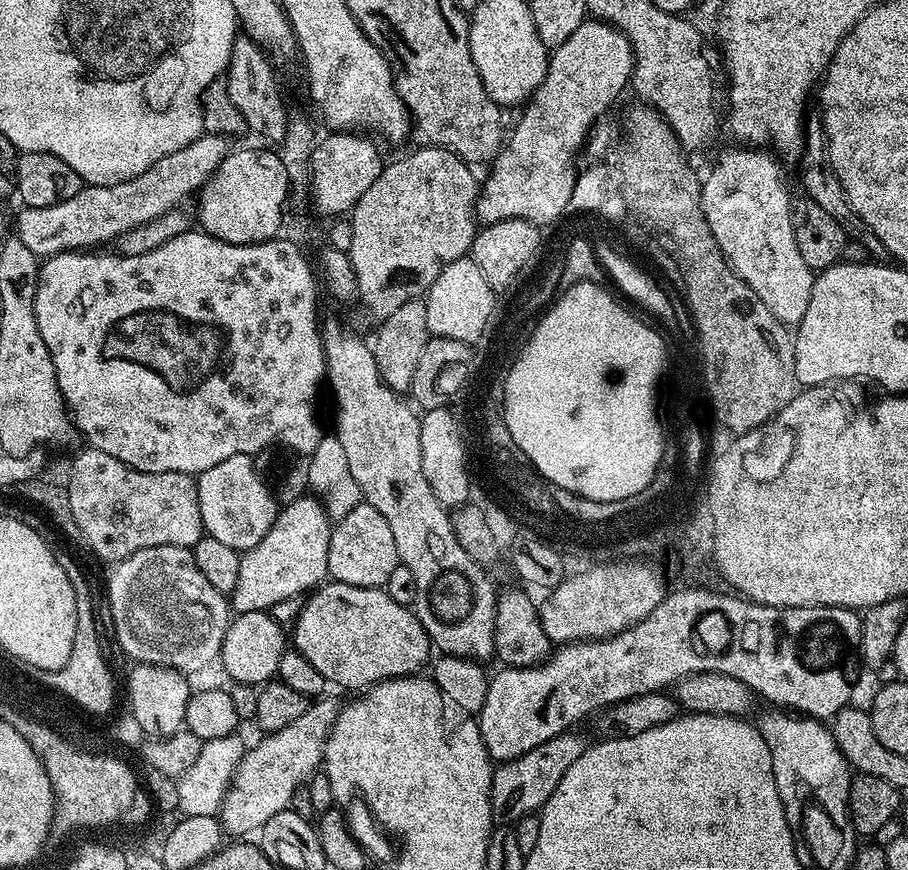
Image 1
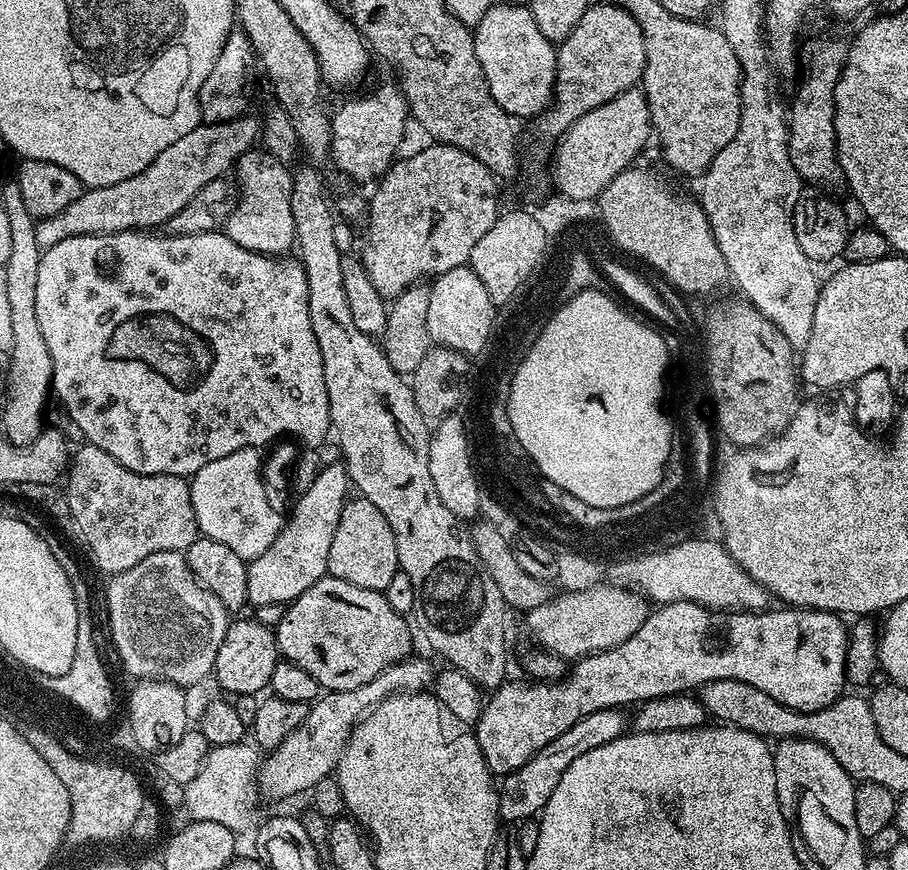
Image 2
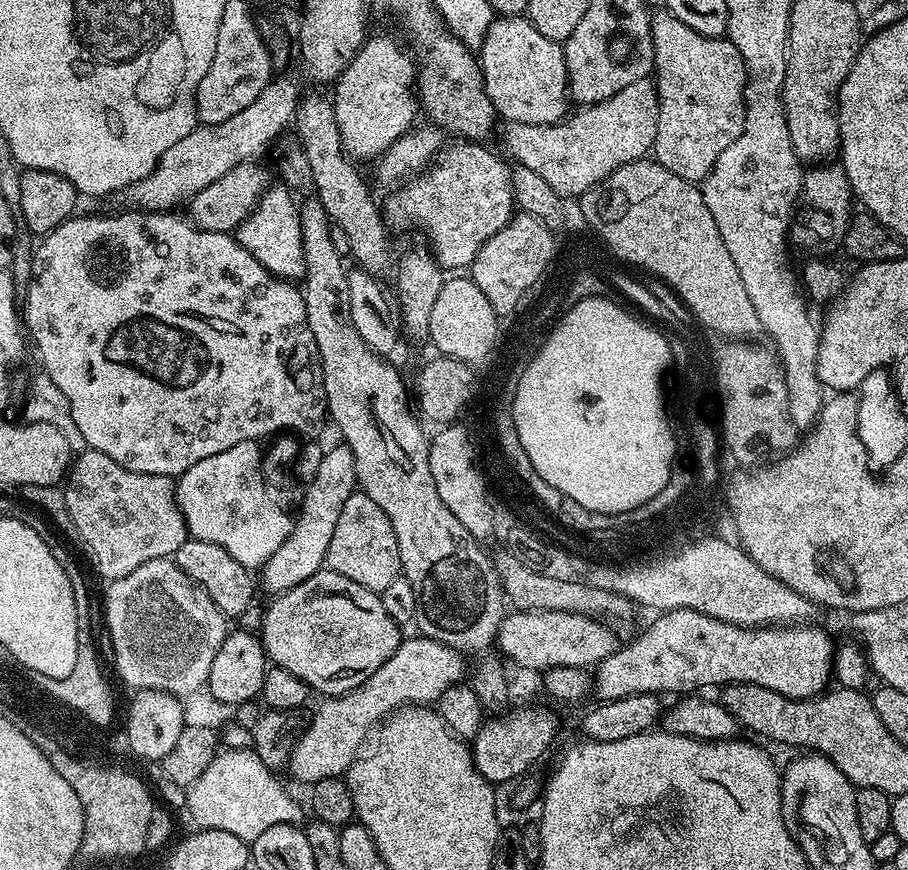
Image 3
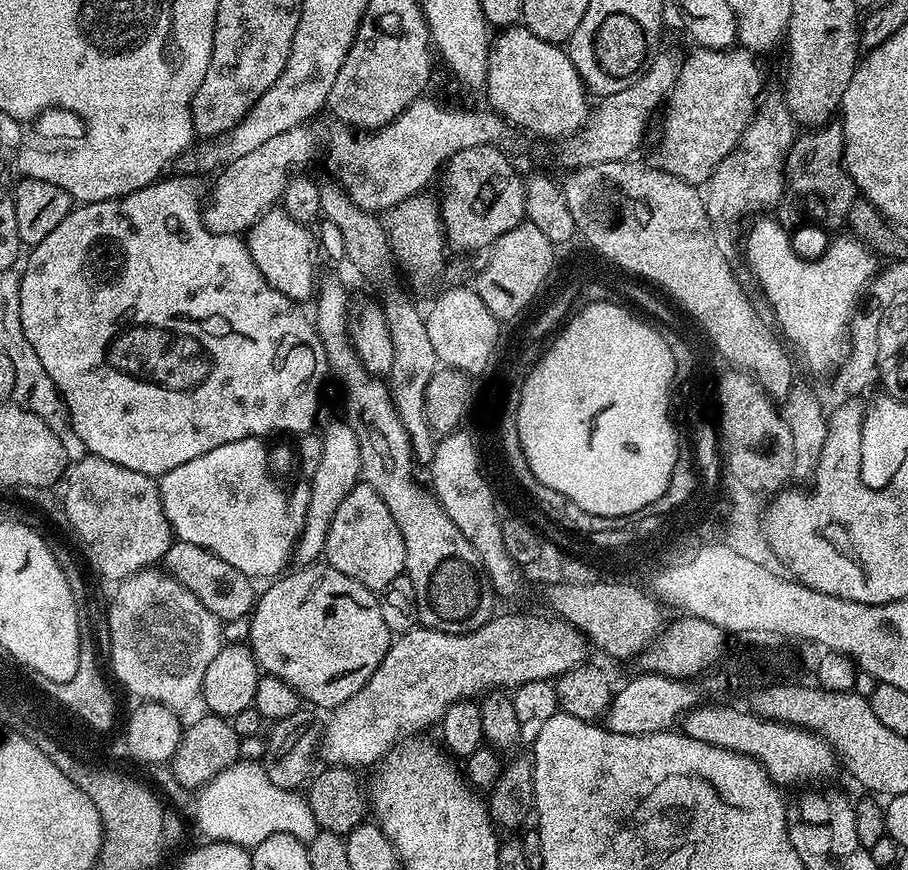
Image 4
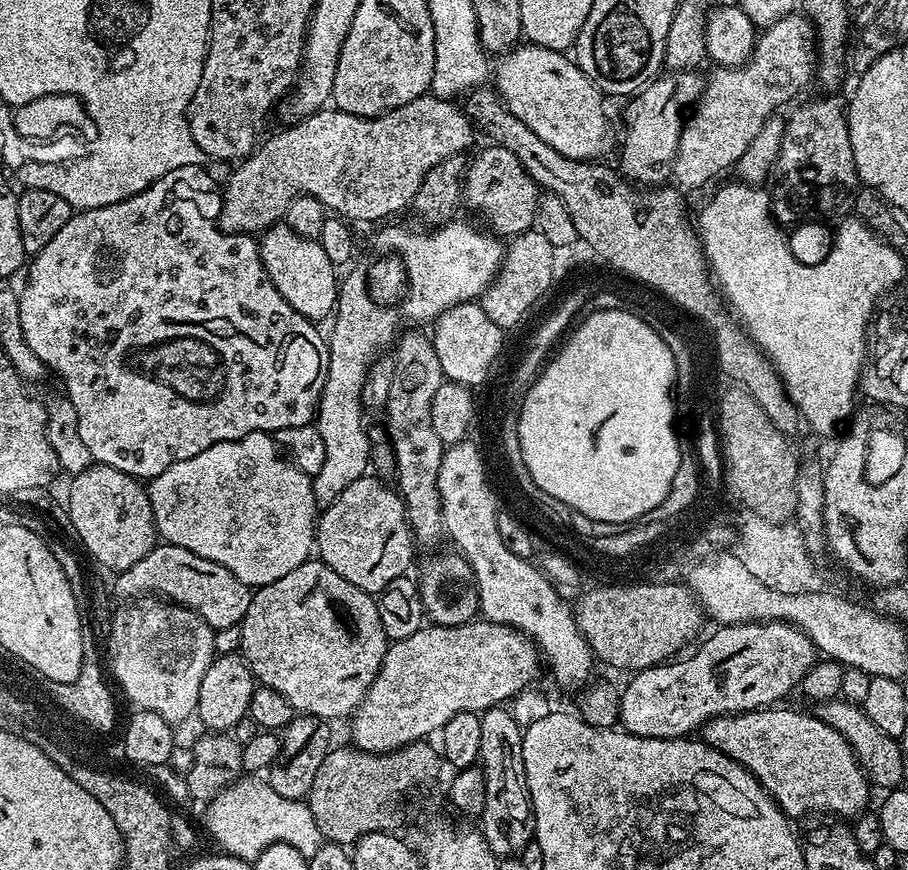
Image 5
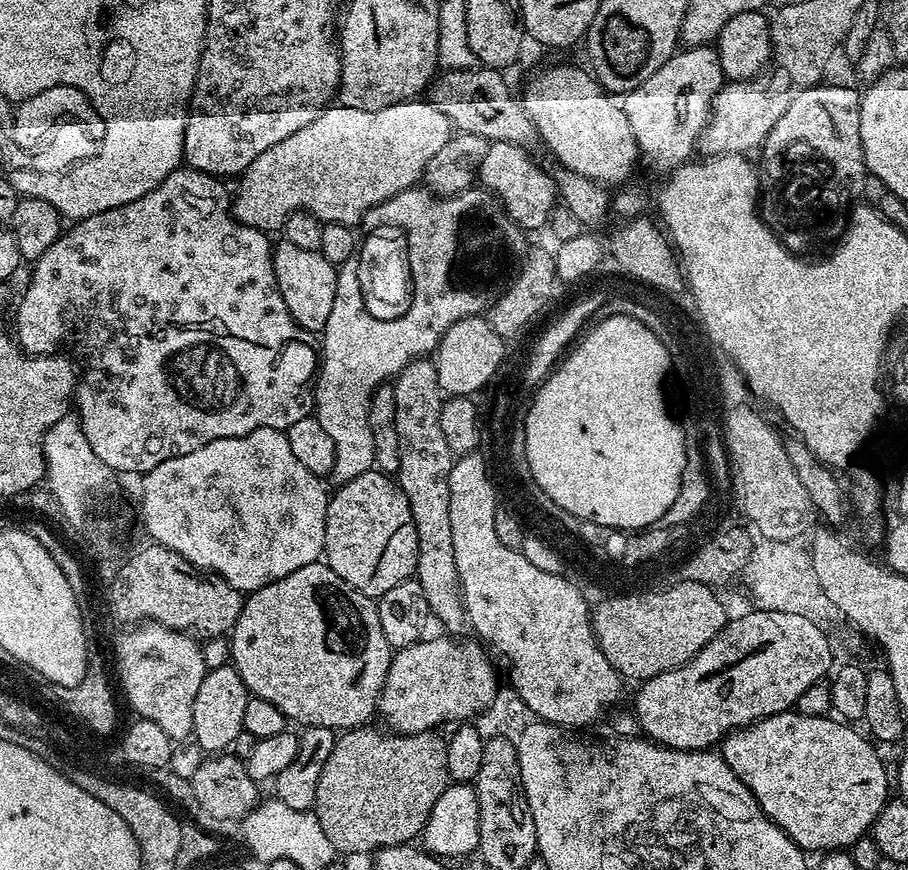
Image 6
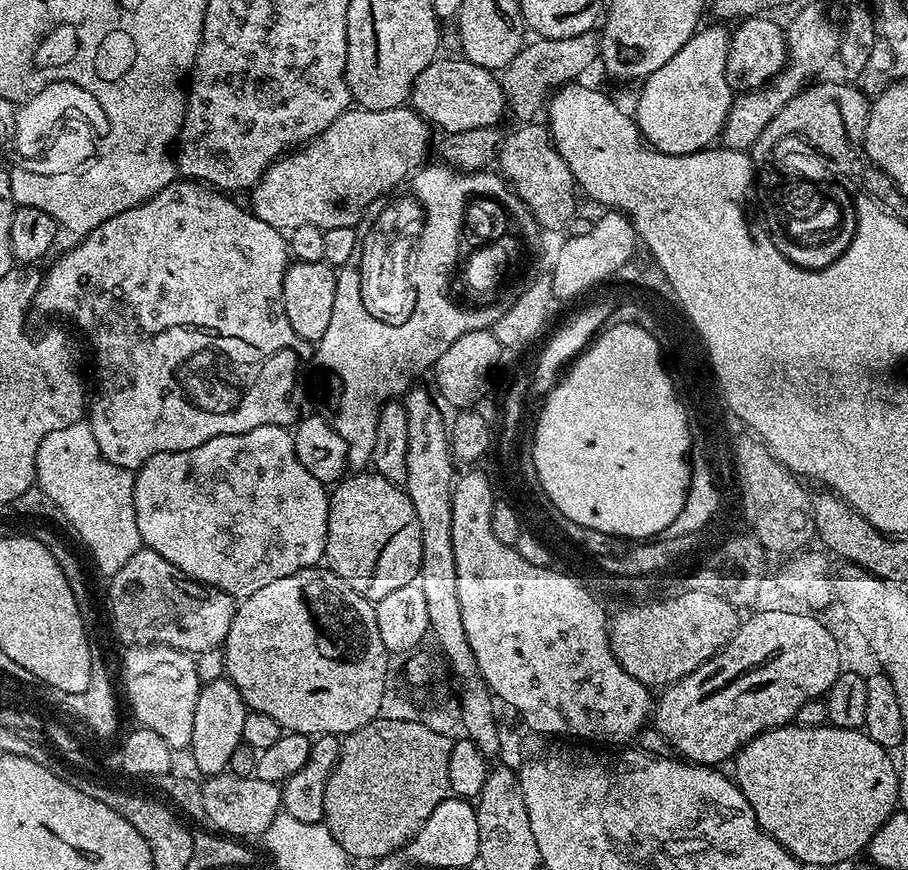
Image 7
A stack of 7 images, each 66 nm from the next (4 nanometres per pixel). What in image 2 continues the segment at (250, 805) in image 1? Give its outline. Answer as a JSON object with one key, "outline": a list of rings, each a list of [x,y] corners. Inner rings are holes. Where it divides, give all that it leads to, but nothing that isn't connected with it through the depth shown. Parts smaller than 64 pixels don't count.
{"outline":[[[409,658],[390,665],[378,678],[370,678],[366,686],[354,690],[325,691],[309,707],[304,722],[296,727],[280,745],[263,757],[256,774],[261,797],[284,800],[287,796],[307,793],[318,782],[329,779],[335,773],[336,763],[350,738],[352,729],[386,697],[398,692],[423,692],[433,683],[434,667],[428,660]]]}

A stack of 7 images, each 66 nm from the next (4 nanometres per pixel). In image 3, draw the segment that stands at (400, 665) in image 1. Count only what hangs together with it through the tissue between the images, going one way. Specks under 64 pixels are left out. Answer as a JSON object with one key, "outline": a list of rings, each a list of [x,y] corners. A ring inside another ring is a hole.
{"outline":[[[327,566],[273,600],[276,601],[264,609],[264,625],[258,633],[269,661],[277,668],[290,670],[294,678],[302,678],[313,693],[321,692],[324,698],[341,696],[354,690],[354,686],[362,686],[362,682],[398,650],[402,639],[401,625],[386,614],[386,606],[382,606],[377,593],[366,590],[366,586],[358,586],[358,582],[350,582],[350,578],[342,578],[342,574],[331,572]]]}

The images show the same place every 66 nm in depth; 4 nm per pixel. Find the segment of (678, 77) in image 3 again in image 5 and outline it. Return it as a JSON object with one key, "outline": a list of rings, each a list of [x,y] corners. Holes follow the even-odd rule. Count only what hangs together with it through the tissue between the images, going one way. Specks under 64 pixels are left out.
{"outline":[[[793,14],[783,16],[759,33],[752,59],[742,66],[713,67],[713,72],[707,73],[704,90],[694,105],[694,111],[685,119],[681,130],[681,140],[671,166],[671,175],[677,180],[675,183],[681,189],[700,188],[703,184],[710,183],[719,172],[724,172],[727,168],[729,171],[740,161],[742,154],[746,154],[746,146],[754,142],[754,137],[758,135],[758,130],[762,130],[764,123],[777,115],[781,111],[780,107],[790,103],[808,83],[813,83],[817,63],[818,53],[812,22],[803,15]]]}

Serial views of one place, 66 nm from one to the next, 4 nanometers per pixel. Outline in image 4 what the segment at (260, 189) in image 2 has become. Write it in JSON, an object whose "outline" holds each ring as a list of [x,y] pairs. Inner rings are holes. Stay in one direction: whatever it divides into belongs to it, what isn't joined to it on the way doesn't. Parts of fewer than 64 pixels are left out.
{"outline":[[[277,206],[258,218],[258,222],[254,222],[254,226],[248,229],[246,243],[250,258],[254,258],[254,266],[262,270],[262,278],[266,278],[274,290],[297,302],[313,299],[318,287],[318,240],[311,227],[294,222],[294,218],[284,212],[283,207]]]}

